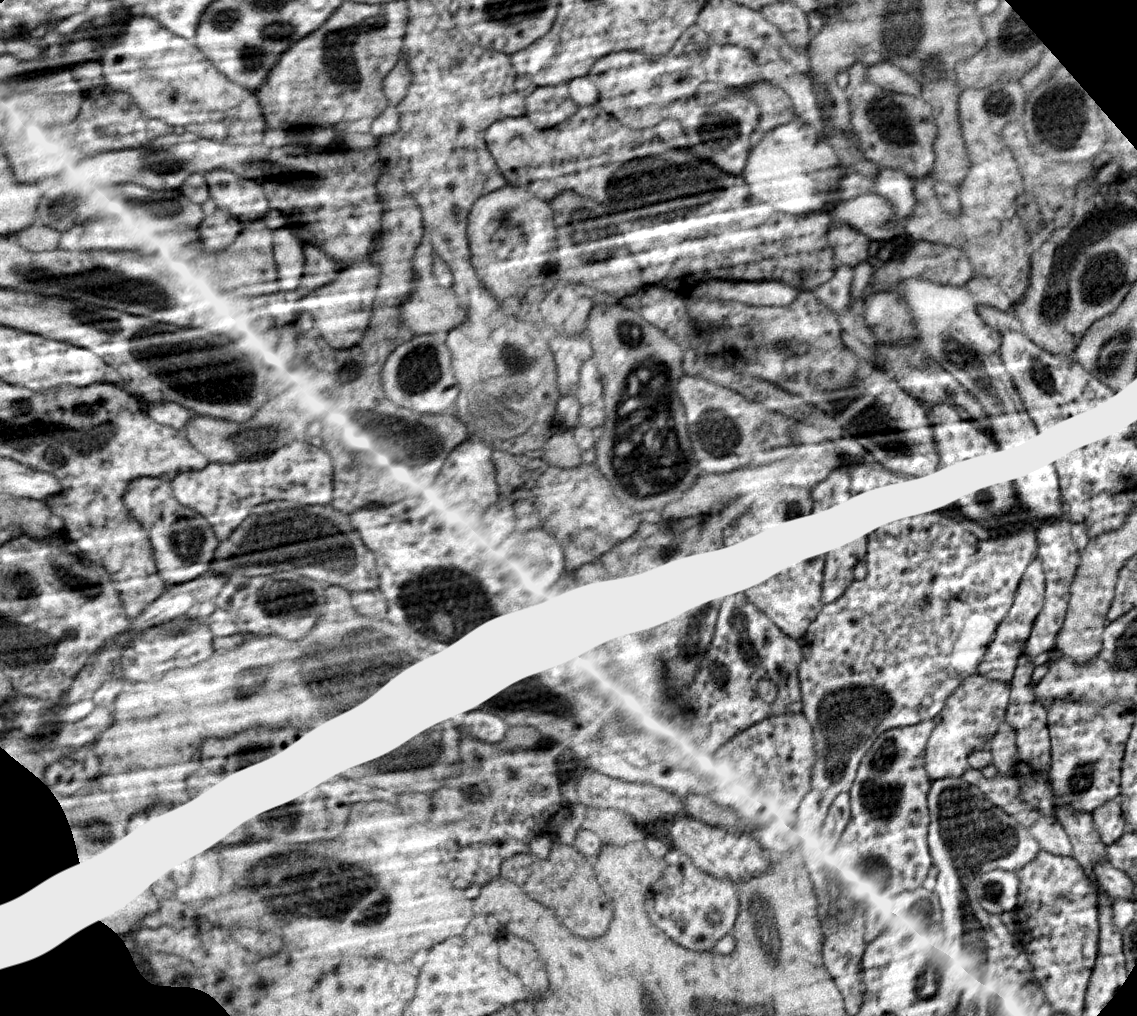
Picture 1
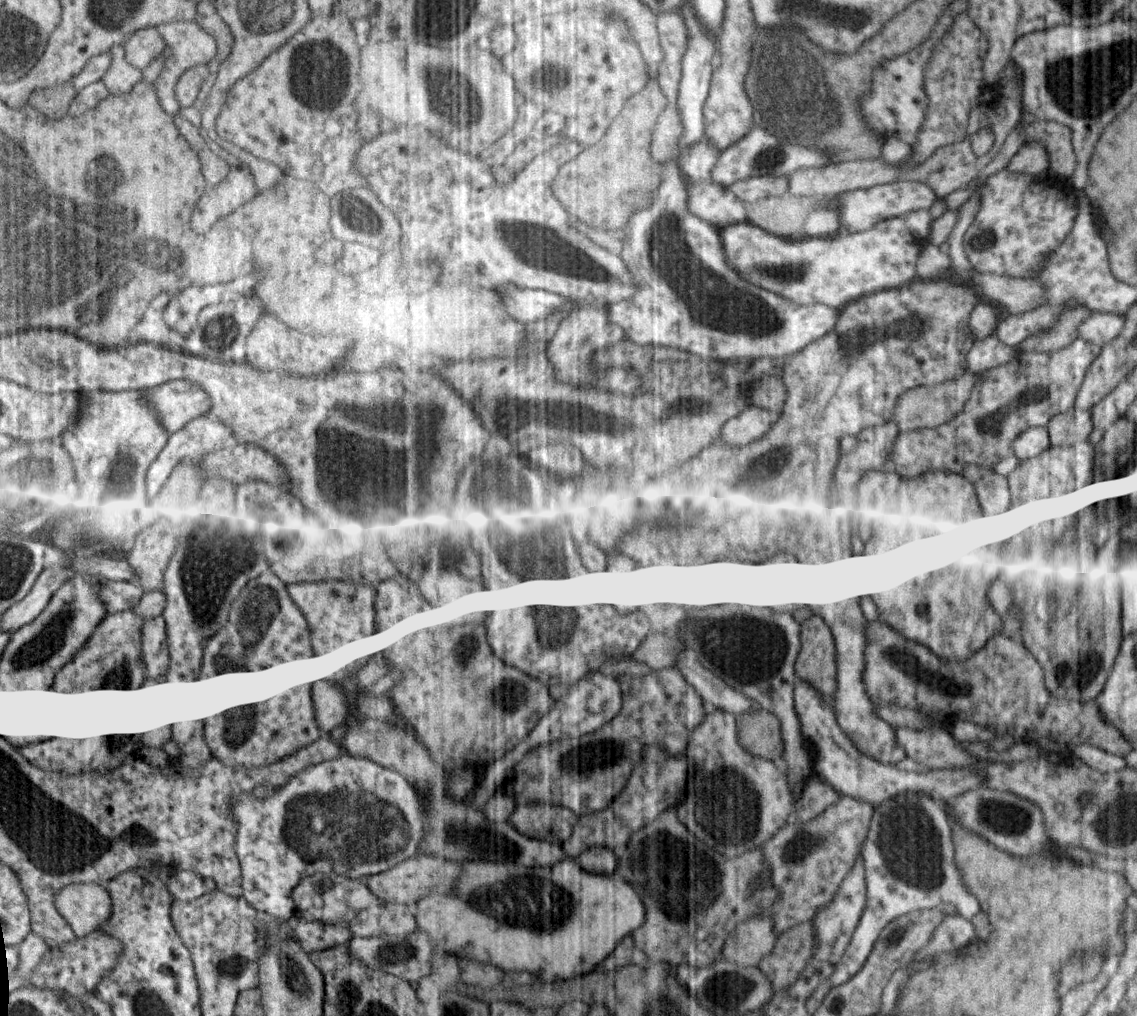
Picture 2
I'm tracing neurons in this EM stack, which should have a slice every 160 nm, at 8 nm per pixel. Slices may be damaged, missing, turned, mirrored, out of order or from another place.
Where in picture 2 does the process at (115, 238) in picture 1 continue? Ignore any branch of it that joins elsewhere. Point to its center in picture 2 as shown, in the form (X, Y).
(1098, 328)

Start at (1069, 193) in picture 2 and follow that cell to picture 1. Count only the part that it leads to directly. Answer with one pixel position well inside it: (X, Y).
(24, 358)

